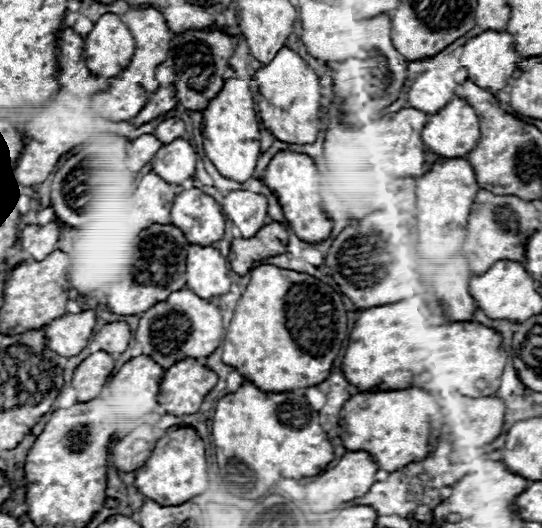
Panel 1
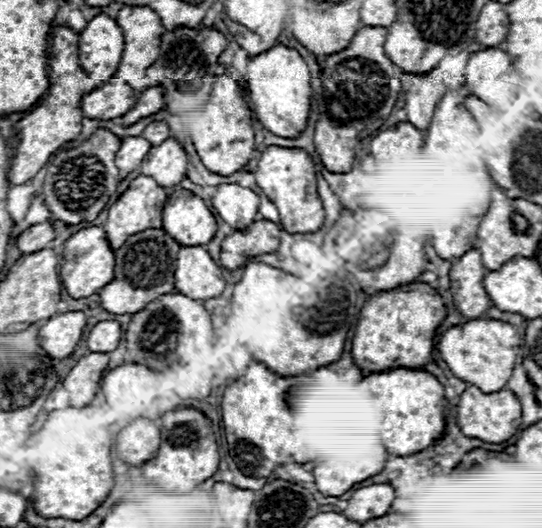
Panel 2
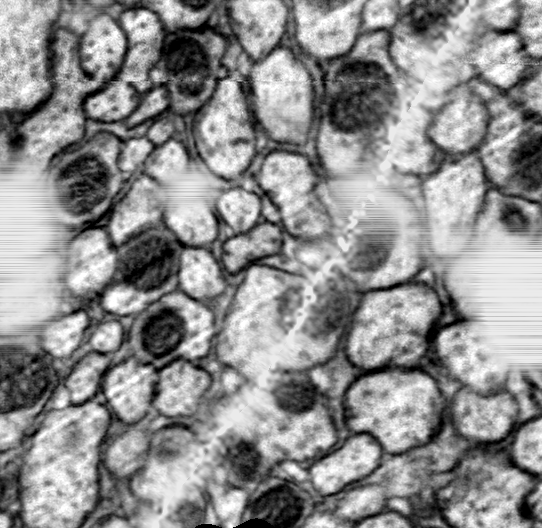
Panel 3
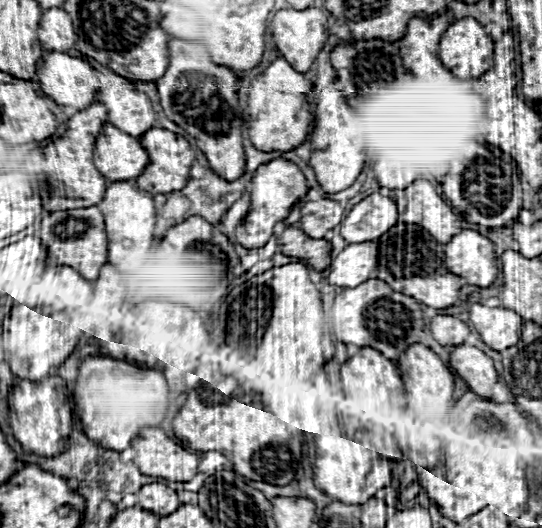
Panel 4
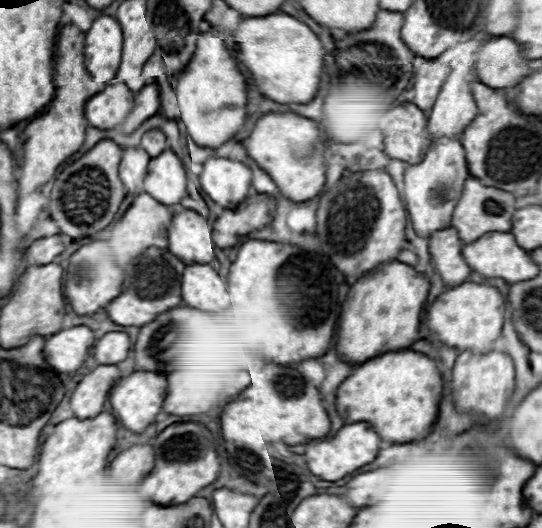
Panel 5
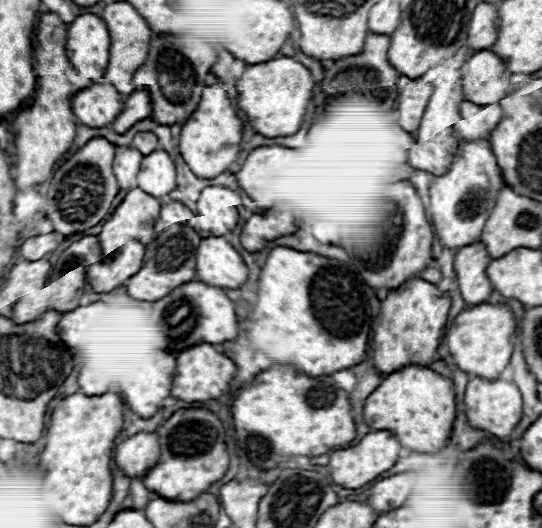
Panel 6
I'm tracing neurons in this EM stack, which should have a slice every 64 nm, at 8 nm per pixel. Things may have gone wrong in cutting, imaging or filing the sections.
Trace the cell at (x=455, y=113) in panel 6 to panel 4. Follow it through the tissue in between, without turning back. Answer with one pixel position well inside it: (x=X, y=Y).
(x=119, y=155)

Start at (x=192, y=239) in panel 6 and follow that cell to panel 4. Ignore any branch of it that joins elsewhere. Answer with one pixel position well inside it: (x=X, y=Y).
(x=409, y=261)

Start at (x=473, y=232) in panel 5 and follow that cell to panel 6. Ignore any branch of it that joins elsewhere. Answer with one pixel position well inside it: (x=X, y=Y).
(x=515, y=222)

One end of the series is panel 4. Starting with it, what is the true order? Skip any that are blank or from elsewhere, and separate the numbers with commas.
4, 1, 3, 2, 5, 6

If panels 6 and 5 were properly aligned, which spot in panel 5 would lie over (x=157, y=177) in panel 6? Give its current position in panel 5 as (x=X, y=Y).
(x=167, y=183)

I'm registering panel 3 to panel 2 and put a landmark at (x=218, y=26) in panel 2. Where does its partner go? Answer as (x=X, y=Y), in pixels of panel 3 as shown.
(x=221, y=28)

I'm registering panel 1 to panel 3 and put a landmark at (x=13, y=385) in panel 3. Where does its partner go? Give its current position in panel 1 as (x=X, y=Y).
(x=20, y=385)

